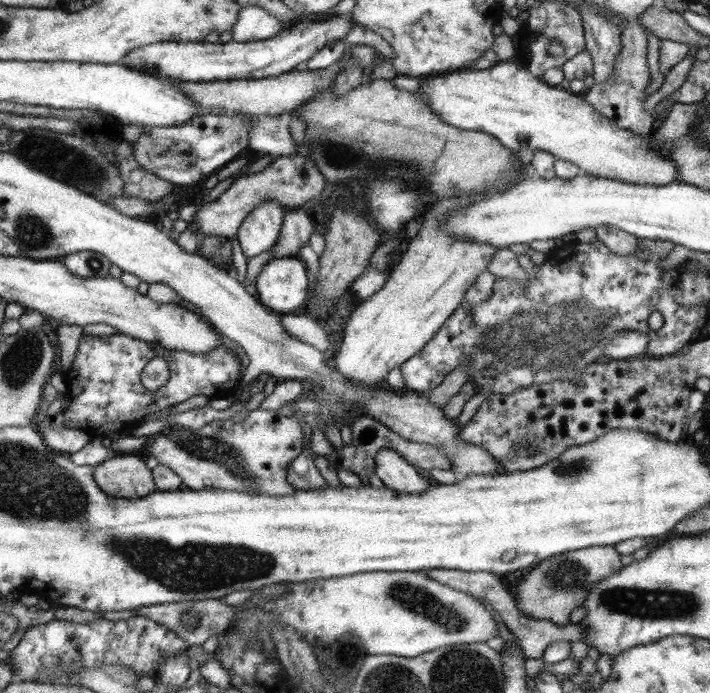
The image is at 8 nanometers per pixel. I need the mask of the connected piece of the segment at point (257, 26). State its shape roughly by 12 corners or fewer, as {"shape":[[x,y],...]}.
{"shape":[[247,4],[233,24],[233,42],[269,40],[281,22]]}

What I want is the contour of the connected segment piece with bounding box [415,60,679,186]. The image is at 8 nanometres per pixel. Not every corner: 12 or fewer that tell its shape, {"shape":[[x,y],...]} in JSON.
{"shape":[[521,62],[425,78],[441,122],[587,176],[677,182],[671,160]]}

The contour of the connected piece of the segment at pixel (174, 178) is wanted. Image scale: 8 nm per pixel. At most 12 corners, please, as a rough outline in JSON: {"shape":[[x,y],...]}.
{"shape":[[205,114],[147,128],[141,168],[173,186],[249,154],[249,118]]}

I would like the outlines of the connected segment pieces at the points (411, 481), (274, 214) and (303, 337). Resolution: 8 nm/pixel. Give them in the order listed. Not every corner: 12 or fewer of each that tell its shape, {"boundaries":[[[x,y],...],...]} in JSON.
{"boundaries":[[[389,448],[375,456],[375,474],[387,490],[423,494],[429,482]],[[265,202],[241,222],[247,260],[275,246],[283,214]],[[281,314],[293,338],[311,344],[325,356],[331,338],[323,324],[303,314]]]}

